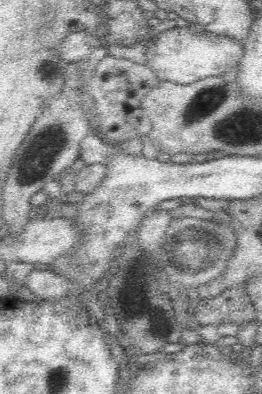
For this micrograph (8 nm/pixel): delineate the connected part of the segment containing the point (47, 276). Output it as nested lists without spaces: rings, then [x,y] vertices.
[[[33,269],[21,284],[25,285],[42,301],[61,298],[62,295],[65,296],[73,292],[72,287],[75,289],[72,282],[62,277],[62,275],[56,275],[52,270],[36,271],[36,269]]]

